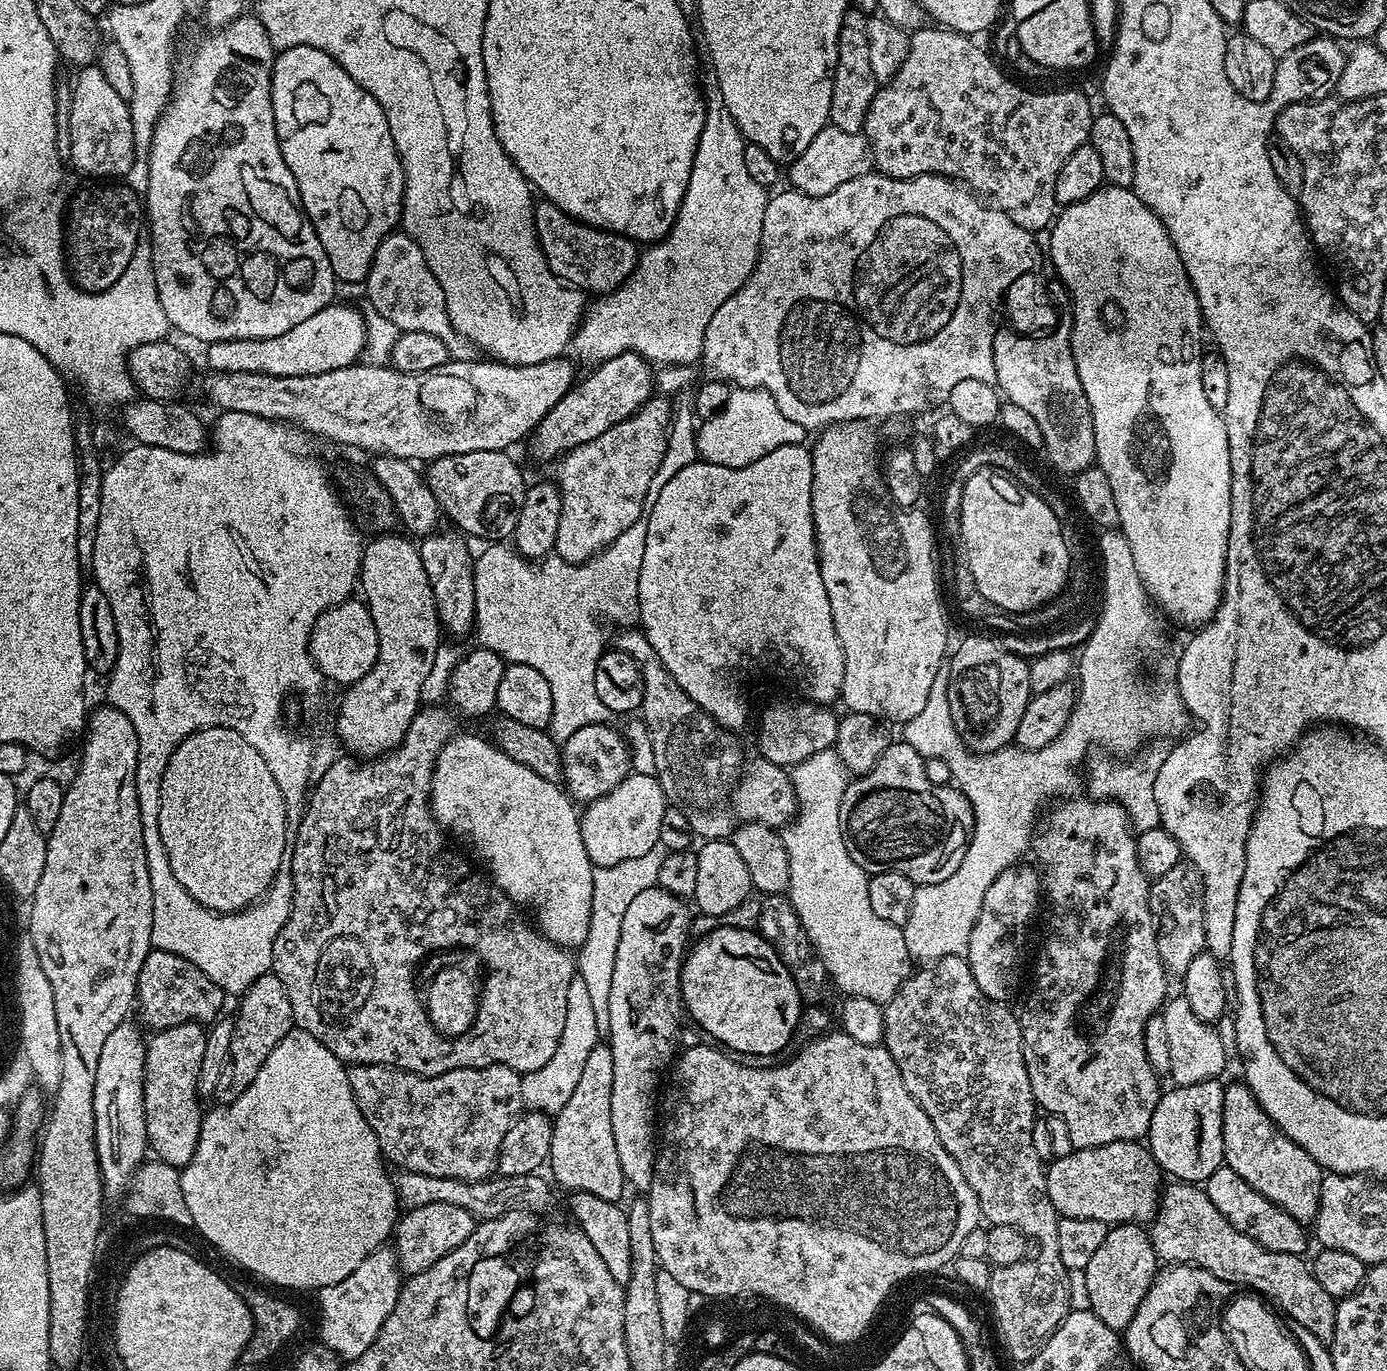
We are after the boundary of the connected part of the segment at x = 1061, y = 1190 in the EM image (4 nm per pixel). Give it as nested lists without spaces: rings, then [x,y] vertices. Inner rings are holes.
[[[1135,1140],[1108,1143],[1055,1157],[1045,1169],[1047,1197],[1062,1218],[1089,1218],[1109,1226],[1154,1220],[1164,1179],[1156,1159]]]

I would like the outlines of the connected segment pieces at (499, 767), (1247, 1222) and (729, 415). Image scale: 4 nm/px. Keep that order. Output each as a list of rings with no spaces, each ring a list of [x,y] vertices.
[[[453,735],[442,746],[436,765],[432,767],[430,807],[437,824],[445,830],[453,828],[458,835],[465,836],[473,850],[484,859],[483,867],[496,887],[517,905],[529,904],[540,931],[569,950],[579,949],[587,937],[595,890],[594,865],[582,842],[580,816],[575,806],[560,784],[547,781],[522,762],[514,762],[514,758],[497,748],[491,739]]]
[[[1221,1166],[1218,1170],[1214,1170],[1214,1174],[1210,1174],[1210,1178],[1204,1181],[1202,1187],[1204,1193],[1210,1198],[1210,1202],[1214,1202],[1218,1214],[1222,1214],[1222,1218],[1226,1218],[1226,1222],[1230,1222],[1230,1226],[1234,1226],[1234,1230],[1254,1238],[1254,1242],[1258,1242],[1271,1252],[1294,1254],[1298,1257],[1305,1255],[1308,1240],[1310,1244],[1309,1233],[1308,1236],[1304,1233],[1307,1232],[1305,1225],[1290,1218],[1290,1214],[1286,1214],[1286,1210],[1274,1206],[1274,1202],[1270,1202],[1270,1198],[1258,1194],[1258,1190],[1254,1190],[1254,1186],[1250,1186],[1250,1182],[1246,1182],[1246,1178],[1234,1174],[1232,1168]]]
[[[736,388],[724,409],[699,425],[695,446],[699,459],[718,466],[741,468],[770,454],[770,450],[778,450],[778,446],[793,443],[797,439],[796,432],[797,425],[792,424],[790,418],[782,414],[782,410],[778,410],[767,390]]]

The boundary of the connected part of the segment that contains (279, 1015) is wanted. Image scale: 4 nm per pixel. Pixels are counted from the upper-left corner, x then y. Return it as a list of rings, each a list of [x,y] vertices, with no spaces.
[[[269,974],[258,978],[249,986],[247,992],[239,997],[240,1017],[235,1017],[235,1028],[233,1030],[232,1045],[230,1046],[227,1064],[218,1078],[217,1088],[214,1096],[221,1105],[231,1104],[254,1082],[258,1070],[270,1058],[274,1046],[286,1038],[288,1032],[293,1031],[294,1021],[292,1018],[292,1006],[290,998],[286,994],[284,984],[275,974]]]

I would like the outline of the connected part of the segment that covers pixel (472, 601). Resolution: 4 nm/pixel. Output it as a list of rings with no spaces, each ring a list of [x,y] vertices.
[[[433,531],[419,541],[422,566],[426,570],[426,578],[432,587],[436,612],[445,633],[453,632],[456,636],[464,636],[473,631],[476,623],[476,599],[474,598],[473,553],[468,553],[469,541],[459,531]]]

